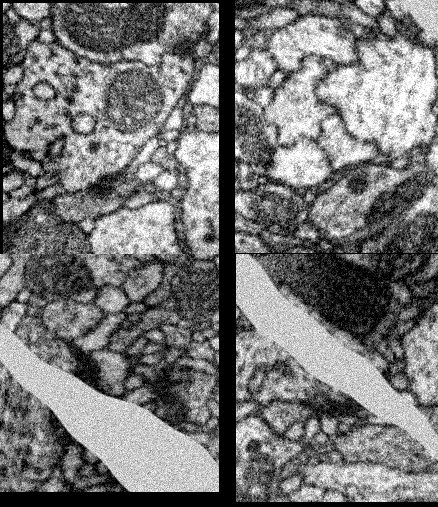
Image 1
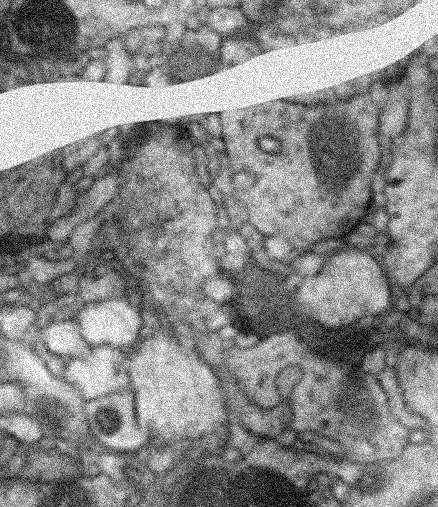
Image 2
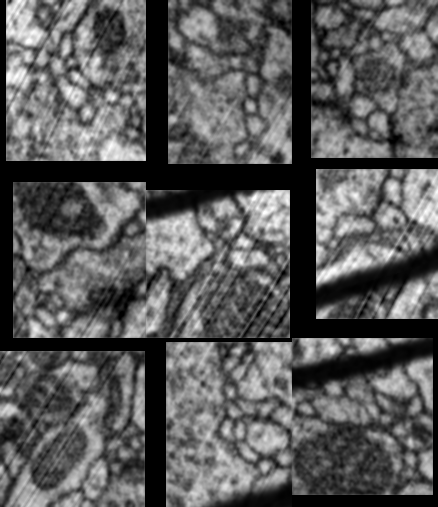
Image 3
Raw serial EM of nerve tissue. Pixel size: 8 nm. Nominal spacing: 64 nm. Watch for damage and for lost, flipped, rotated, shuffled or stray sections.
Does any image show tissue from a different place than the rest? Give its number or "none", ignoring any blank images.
none

